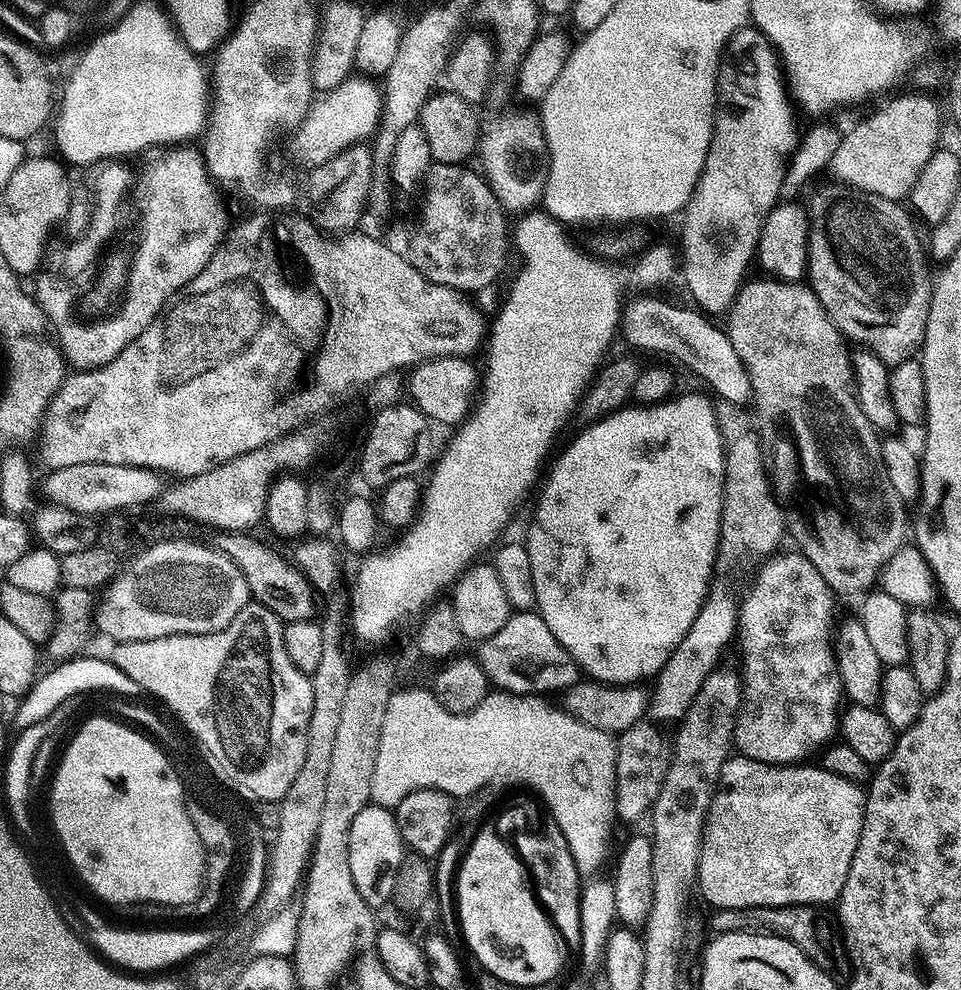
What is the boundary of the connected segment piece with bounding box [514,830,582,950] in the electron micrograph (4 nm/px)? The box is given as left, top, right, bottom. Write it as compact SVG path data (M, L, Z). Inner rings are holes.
M549 830L548 833L540 834L536 840L514 840L514 844L524 844L524 855L520 859L524 861L524 867L530 873L536 899L540 901L540 907L551 918L561 941L569 949L579 949L582 942L582 926L580 925L582 877L566 846L566 838L561 832Z

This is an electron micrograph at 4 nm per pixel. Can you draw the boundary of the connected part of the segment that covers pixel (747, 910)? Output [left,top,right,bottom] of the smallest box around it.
[711,904,842,970]

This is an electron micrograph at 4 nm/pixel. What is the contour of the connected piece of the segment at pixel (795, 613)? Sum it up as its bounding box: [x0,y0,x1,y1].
[734,552,842,766]

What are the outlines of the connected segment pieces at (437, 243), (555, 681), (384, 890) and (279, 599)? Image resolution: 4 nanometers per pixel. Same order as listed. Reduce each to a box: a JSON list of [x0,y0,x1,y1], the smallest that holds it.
[[406,163,510,294],[474,610,582,696],[348,802,406,910],[214,532,317,622]]

